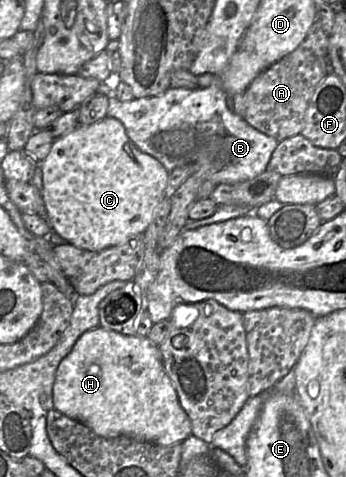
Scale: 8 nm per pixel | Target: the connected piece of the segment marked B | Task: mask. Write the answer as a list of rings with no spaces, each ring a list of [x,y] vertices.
[[[213,83],[209,87],[203,89],[170,87],[166,92],[159,96],[134,98],[130,101],[120,101],[115,96],[111,95],[109,96],[107,116],[114,117],[120,120],[123,123],[126,129],[126,133],[130,140],[133,142],[133,144],[142,152],[149,154],[155,159],[157,159],[167,169],[167,171],[171,172],[177,167],[185,167],[190,169],[191,174],[202,174],[205,177],[205,179],[210,179],[216,185],[233,184],[251,180],[259,174],[263,173],[265,170],[267,170],[267,166],[271,159],[272,153],[277,147],[279,141],[252,127],[243,117],[231,111],[227,105],[227,95],[228,93],[224,90],[223,86],[220,83]]]

